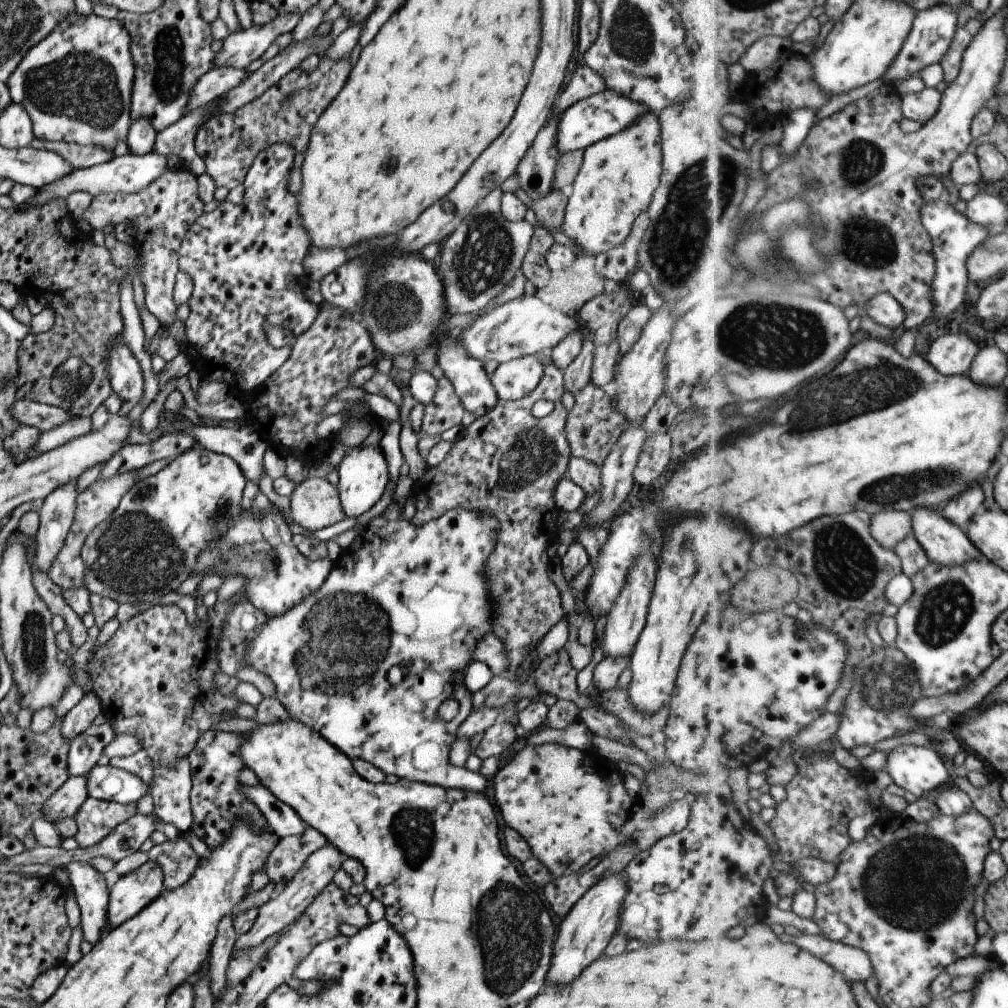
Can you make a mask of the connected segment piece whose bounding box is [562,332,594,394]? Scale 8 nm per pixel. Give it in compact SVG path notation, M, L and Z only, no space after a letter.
M585 332L583 342L580 354L562 371L565 390L571 394L578 394L591 381L594 343Z

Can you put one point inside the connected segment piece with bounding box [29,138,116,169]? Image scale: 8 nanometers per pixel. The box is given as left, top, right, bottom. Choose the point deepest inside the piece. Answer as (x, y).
(79, 157)

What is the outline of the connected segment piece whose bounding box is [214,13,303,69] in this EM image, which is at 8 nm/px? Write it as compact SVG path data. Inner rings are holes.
M301 14L278 15L264 26L252 25L248 29L236 30L224 39L222 50L216 52L214 66L241 68L261 58L268 46L284 33L291 33Z

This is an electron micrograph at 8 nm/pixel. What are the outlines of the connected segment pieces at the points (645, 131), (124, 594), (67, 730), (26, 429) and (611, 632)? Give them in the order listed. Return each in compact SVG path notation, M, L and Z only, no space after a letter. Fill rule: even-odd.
M648 108L646 114L642 114L632 126L624 128L618 134L598 140L584 149L583 163L570 186L571 195L562 222L562 232L578 246L580 255L595 257L597 254L610 252L612 248L618 248L630 236L636 218L650 206L652 196L660 186L663 161L657 113L652 108Z
M199 445L192 446L190 450L186 450L183 454L172 459L167 466L157 474L134 482L134 486L122 495L116 510L112 512L112 516L106 518L104 522L100 522L100 524L88 534L88 538L86 538L82 545L80 556L84 566L86 566L86 572L84 572L84 587L86 587L89 592L92 592L92 594L100 594L100 596L104 598L116 600L119 605L126 602L146 602L150 605L162 603L170 593L176 592L184 581L192 577L194 564L196 564L198 556L206 550L206 546L208 546L212 540L220 540L220 538L228 532L228 526L230 526L232 522L238 522L238 512L242 510L242 490L244 490L246 482L247 479L244 474L242 474L240 466L234 462L233 458L226 456L226 454L208 450L208 448Z
M92 690L85 693L83 698L61 720L60 732L62 736L72 742L76 736L92 726L94 718L100 714L102 704Z
M20 423L14 434L2 439L4 450L14 458L13 465L18 466L30 458L42 456L42 452L34 450L34 444L38 444L40 440L40 433L37 428Z
M652 554L642 556L642 560L638 560L638 564L634 564L634 568L630 570L630 576L628 576L616 604L607 614L608 618L603 632L604 638L602 638L604 656L612 656L612 658L622 656L624 658L624 656L631 656L633 653L634 645L645 625L648 602L650 602L650 594L654 588L654 572L656 572L656 562L652 560Z

